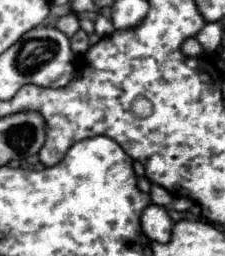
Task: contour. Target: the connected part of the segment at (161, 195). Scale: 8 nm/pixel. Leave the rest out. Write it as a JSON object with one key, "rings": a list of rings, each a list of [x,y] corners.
{"rings":[[[153,184],[151,186],[151,202],[153,204],[157,204],[157,206],[163,206],[163,208],[167,208],[171,202],[173,202],[173,196],[165,190],[165,188],[161,188],[161,186],[157,186],[157,184]]]}

